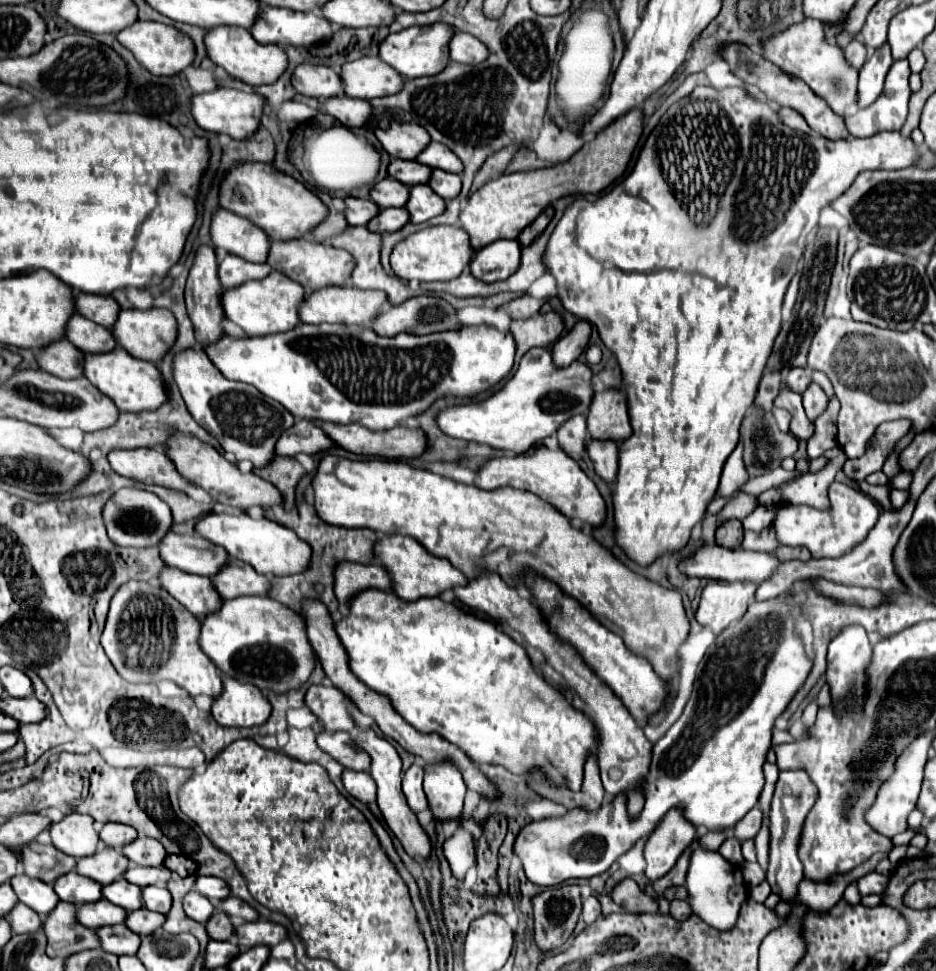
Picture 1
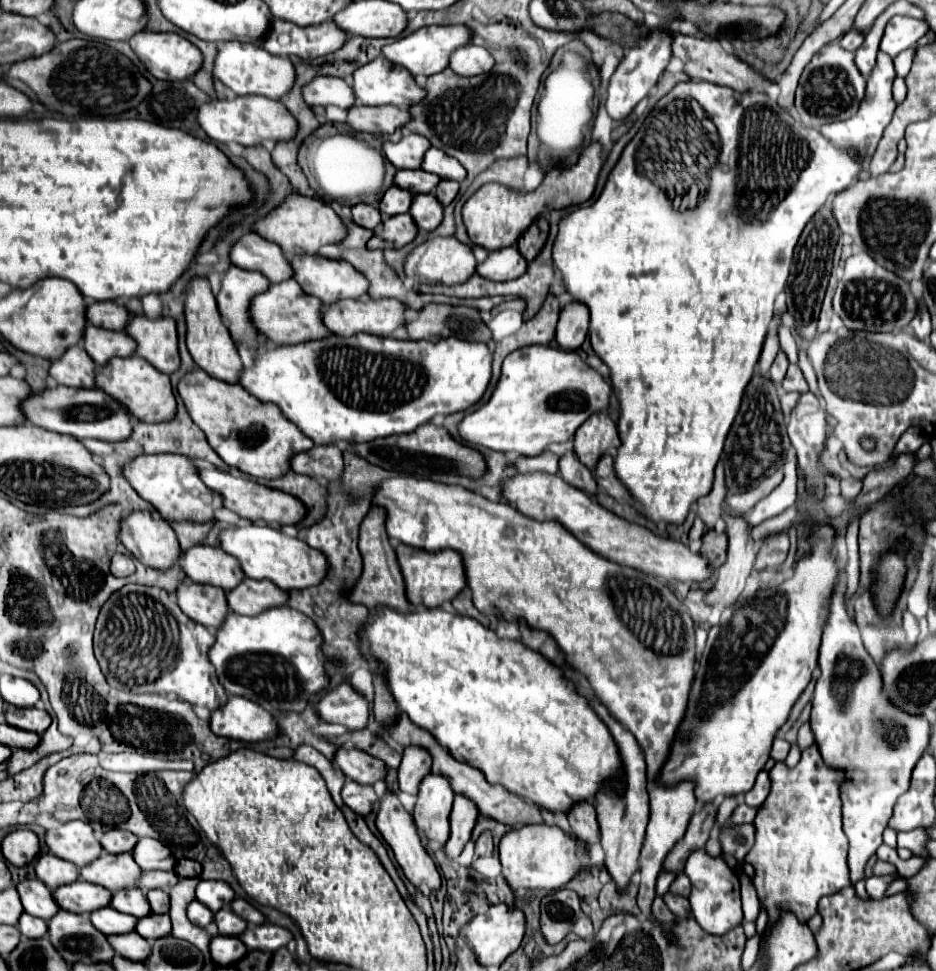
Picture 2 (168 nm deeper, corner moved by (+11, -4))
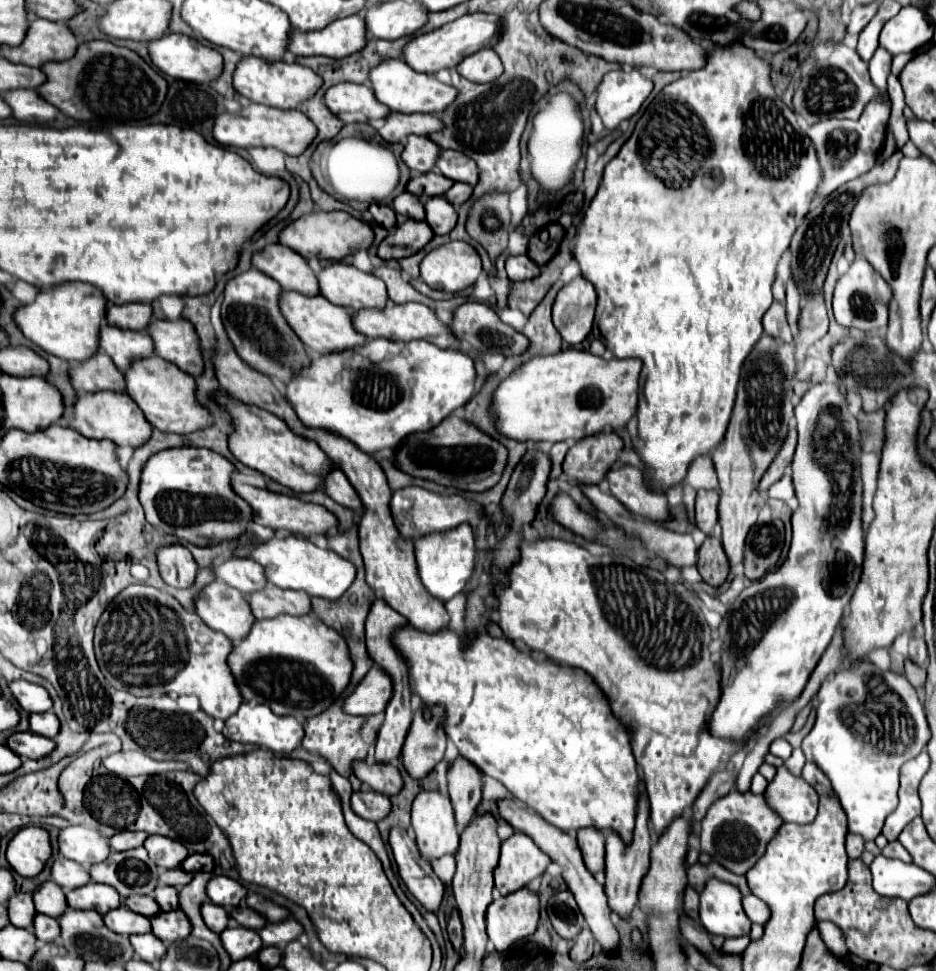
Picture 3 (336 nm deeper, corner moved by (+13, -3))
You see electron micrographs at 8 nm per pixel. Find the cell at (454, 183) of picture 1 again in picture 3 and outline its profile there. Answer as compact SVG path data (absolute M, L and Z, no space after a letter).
M454 182L452 188L444 194L444 198L452 204L452 206L460 206L462 202L466 202L472 194L472 186L464 184L464 182Z

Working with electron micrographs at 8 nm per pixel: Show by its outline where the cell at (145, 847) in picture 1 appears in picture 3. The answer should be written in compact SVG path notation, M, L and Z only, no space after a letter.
M158 834L148 836L144 842L144 848L148 850L150 860L160 868L178 868L188 856L188 850L180 846L180 842Z

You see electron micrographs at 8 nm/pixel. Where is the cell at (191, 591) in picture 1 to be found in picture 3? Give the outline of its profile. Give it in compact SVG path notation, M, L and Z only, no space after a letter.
M214 580L200 590L194 608L208 628L226 634L232 644L238 644L254 624L244 594L220 580Z

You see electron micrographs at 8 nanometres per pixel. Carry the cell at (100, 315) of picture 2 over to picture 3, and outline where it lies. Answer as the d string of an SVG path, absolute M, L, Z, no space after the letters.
M108 304L106 308L106 322L118 328L144 330L150 318L152 318L150 304L122 304L122 306Z

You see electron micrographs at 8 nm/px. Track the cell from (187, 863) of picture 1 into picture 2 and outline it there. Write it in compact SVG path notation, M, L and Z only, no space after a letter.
M180 859L180 861L176 863L174 871L176 871L180 877L200 877L202 865L198 865L198 861L192 861L192 859Z

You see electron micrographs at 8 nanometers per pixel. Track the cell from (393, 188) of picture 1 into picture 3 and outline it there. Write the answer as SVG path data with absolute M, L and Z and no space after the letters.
M402 192L400 196L396 196L392 202L392 210L404 218L424 220L424 206L420 204L420 198L412 196L410 192Z

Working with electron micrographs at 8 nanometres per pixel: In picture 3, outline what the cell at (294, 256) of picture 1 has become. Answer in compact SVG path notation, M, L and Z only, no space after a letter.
M334 262L322 268L318 274L320 294L332 304L362 310L362 308L384 308L388 294L384 282L374 274L366 274L350 264Z

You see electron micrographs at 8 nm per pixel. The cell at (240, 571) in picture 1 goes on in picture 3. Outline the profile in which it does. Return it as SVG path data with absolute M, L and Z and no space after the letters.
M268 584L262 590L256 590L248 596L250 610L256 618L272 618L278 614L302 616L308 614L310 596L306 592L284 590L274 584Z

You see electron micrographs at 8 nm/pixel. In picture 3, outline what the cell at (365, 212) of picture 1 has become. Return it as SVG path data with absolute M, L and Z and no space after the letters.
M370 204L368 210L372 212L376 224L384 226L386 230L394 228L394 224L396 224L396 214L394 214L394 210L392 210L390 206L384 206L384 204Z

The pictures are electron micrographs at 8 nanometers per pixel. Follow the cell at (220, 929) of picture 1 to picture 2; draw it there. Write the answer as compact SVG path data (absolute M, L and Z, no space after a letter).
M222 907L222 909L214 915L214 923L216 923L220 935L238 935L238 933L242 933L242 929L246 929L246 925L248 925L242 917L238 917L236 913L232 913L230 907Z

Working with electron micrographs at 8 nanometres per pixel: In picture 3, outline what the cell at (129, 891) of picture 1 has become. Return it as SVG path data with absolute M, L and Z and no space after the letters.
M128 896L128 898L122 900L122 904L126 908L130 908L132 912L138 912L138 914L148 916L148 918L154 916L160 910L158 904L156 904L156 900L152 896Z

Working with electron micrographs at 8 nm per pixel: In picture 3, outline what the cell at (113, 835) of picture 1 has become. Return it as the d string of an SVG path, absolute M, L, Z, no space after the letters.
M124 830L124 832L114 834L108 844L110 844L110 848L114 852L122 852L122 850L130 850L130 848L142 846L146 838L148 838L146 832L128 832L128 830Z

